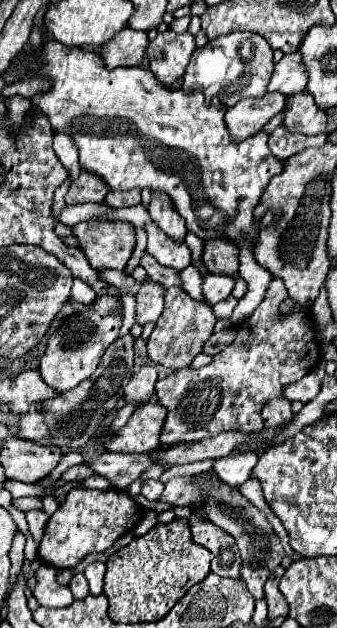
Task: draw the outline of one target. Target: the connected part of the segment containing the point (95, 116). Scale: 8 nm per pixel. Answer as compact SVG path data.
M51 39L51 43L43 43L43 55L41 55L41 63L35 63L33 61L33 53L27 55L27 65L29 65L29 73L41 73L41 75L47 75L53 79L53 87L51 91L39 95L39 97L33 97L33 105L37 109L37 113L49 117L51 125L53 125L53 131L65 131L67 135L73 135L73 139L77 141L77 147L79 147L79 163L85 171L89 173L95 173L99 175L111 191L129 191L133 187L139 187L139 189L145 189L149 187L151 191L165 191L169 193L169 197L173 199L173 205L177 209L177 213L187 221L187 231L195 233L197 237L201 239L211 239L213 235L225 235L227 239L235 239L235 243L239 243L239 235L241 233L247 233L249 235L249 241L253 243L255 237L257 237L257 231L259 231L259 225L265 225L265 223L273 223L273 215L267 215L261 219L261 223L257 223L253 219L253 209L257 207L259 203L259 197L263 193L263 189L267 187L269 179L273 175L279 175L281 173L281 161L273 157L271 149L267 147L267 135L265 133L257 133L241 143L235 143L223 123L223 115L225 115L225 107L219 107L219 103L207 103L207 99L203 97L201 91L195 91L195 93L185 93L183 89L179 91L173 91L173 89L167 89L167 87L161 87L157 83L157 79L153 77L151 71L143 69L143 67L117 67L117 69L105 69L103 63L101 63L101 57L97 53L85 53L77 47L63 47L61 43L57 43L55 39Z

